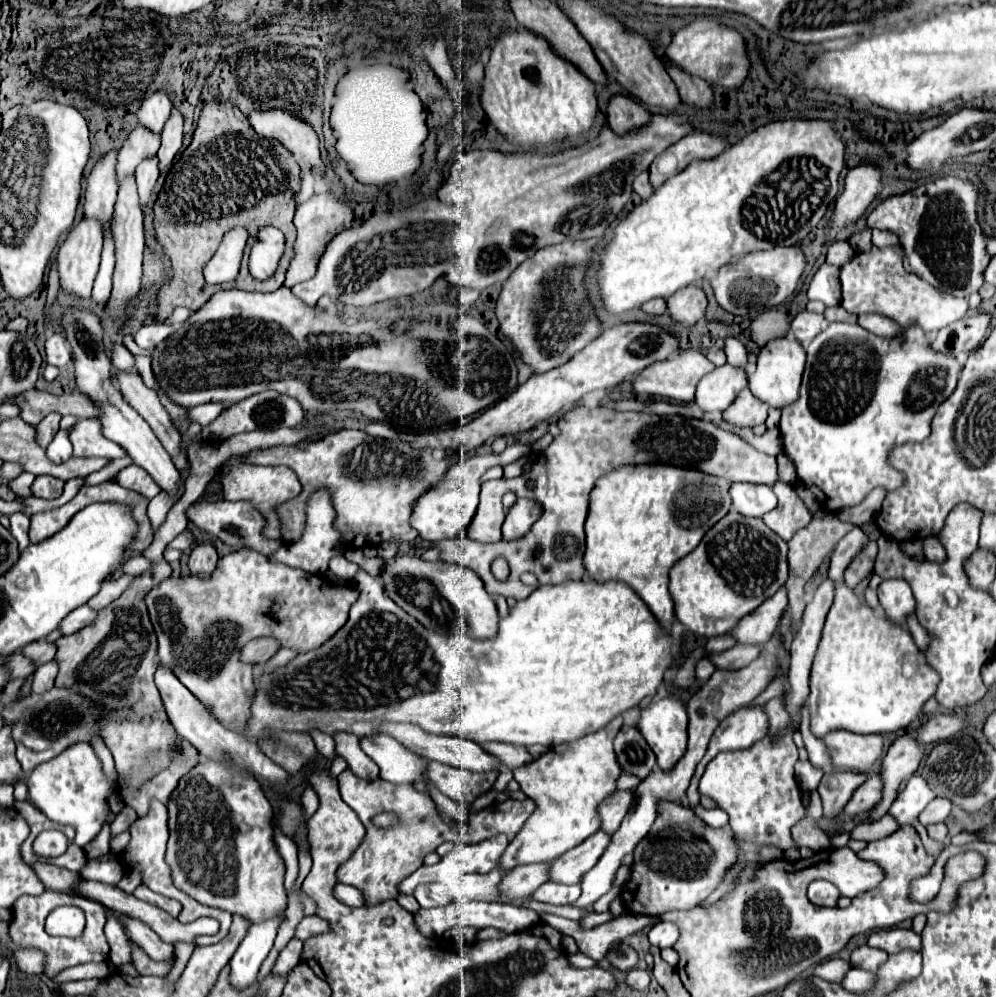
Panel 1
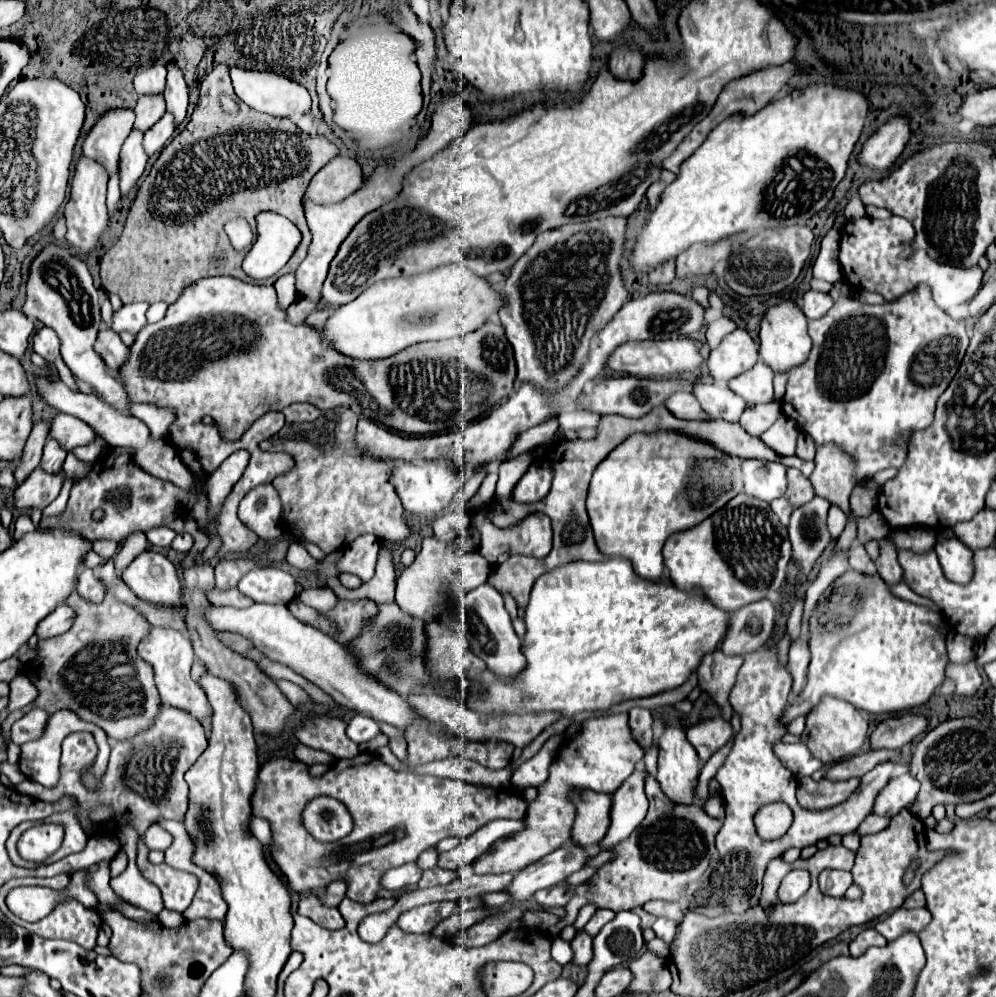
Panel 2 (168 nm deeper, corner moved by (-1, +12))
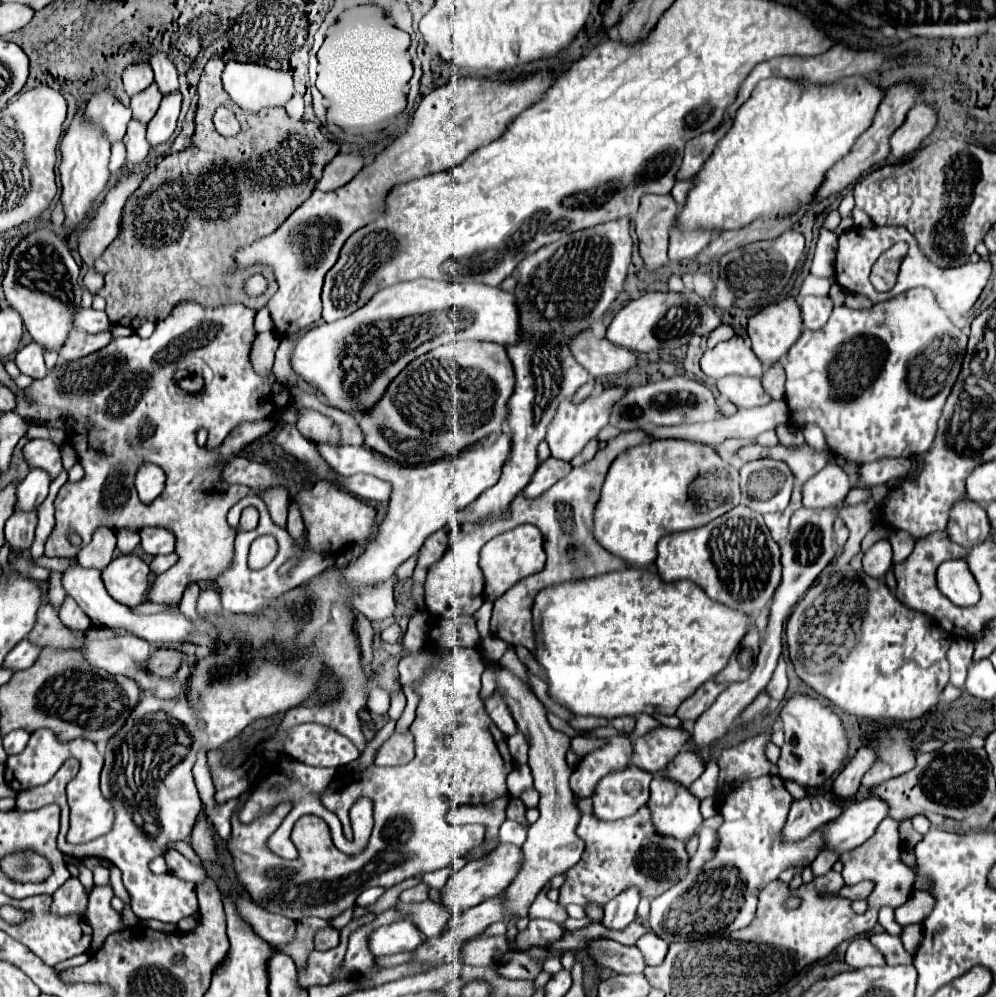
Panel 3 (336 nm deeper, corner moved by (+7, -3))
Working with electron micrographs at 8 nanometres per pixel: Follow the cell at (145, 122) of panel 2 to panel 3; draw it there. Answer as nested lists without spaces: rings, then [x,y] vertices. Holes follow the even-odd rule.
[[[153,83],[153,87],[147,87],[145,91],[141,91],[141,95],[135,95],[131,99],[131,111],[133,111],[133,119],[141,121],[143,125],[147,125],[157,109],[159,109],[159,103],[161,103],[161,93],[157,91],[157,85]]]

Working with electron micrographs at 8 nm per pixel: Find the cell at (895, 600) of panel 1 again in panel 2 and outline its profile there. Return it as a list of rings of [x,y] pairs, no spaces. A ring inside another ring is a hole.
[[[889,538],[879,540],[879,556],[875,560],[875,566],[877,566],[877,574],[889,586],[903,580],[903,570],[897,562],[897,548],[893,548],[893,544],[889,544]]]

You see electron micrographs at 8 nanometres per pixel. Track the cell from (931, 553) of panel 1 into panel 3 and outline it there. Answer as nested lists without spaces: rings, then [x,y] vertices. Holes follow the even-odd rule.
[[[965,559],[945,561],[937,569],[939,591],[955,605],[969,607],[979,601],[979,587]]]

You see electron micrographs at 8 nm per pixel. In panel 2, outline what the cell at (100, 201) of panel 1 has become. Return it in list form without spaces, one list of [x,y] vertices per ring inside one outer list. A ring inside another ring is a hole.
[[[113,108],[101,114],[101,120],[93,124],[83,142],[85,156],[101,162],[113,174],[119,164],[119,150],[133,130],[133,122],[135,112],[131,108]]]

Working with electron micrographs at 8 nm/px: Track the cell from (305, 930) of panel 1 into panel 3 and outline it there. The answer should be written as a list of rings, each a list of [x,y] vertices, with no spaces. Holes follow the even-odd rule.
[[[327,925],[325,929],[319,929],[319,931],[315,933],[313,943],[315,943],[315,949],[321,949],[321,951],[333,949],[333,947],[337,947],[337,943],[339,943],[339,931],[337,931],[335,927]]]

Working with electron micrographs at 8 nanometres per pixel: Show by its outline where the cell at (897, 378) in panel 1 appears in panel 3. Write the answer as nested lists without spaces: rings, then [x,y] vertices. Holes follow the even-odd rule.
[[[917,287],[917,289],[909,289],[897,297],[893,297],[891,301],[885,303],[877,303],[871,309],[849,309],[849,307],[835,307],[829,321],[817,329],[817,331],[803,331],[801,337],[797,339],[797,343],[791,347],[789,355],[783,359],[783,367],[787,373],[787,383],[785,383],[785,401],[789,407],[789,421],[795,427],[805,427],[807,423],[815,423],[823,435],[825,441],[829,445],[829,451],[837,457],[843,457],[845,461],[863,465],[863,463],[871,463],[877,461],[881,457],[917,457],[921,453],[925,453],[931,445],[933,445],[933,437],[935,437],[935,427],[937,427],[937,419],[941,415],[941,407],[945,405],[947,395],[951,393],[951,387],[961,371],[961,363],[965,357],[965,347],[967,347],[967,337],[961,333],[961,329],[957,329],[955,325],[951,325],[951,321],[947,319],[947,315],[937,307],[937,301],[933,299],[933,293],[925,287]]]

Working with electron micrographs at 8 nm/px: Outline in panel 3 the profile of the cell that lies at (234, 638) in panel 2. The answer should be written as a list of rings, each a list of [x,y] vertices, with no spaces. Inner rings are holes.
[[[157,649],[153,651],[153,659],[149,659],[149,671],[153,671],[155,675],[173,677],[181,667],[181,661],[185,659],[189,659],[189,667],[195,667],[199,655],[189,657],[185,651],[177,651],[177,649]]]

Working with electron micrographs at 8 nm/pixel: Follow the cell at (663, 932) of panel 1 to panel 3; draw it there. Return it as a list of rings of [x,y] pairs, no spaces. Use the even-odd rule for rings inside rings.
[[[647,931],[639,941],[637,941],[637,947],[639,951],[645,955],[645,961],[649,965],[659,965],[665,955],[667,955],[667,947],[669,943],[663,941],[659,935],[655,935],[653,931]]]

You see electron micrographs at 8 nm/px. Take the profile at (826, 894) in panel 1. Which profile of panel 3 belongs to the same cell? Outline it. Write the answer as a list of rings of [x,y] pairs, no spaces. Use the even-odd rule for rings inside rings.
[[[863,881],[863,883],[857,883],[857,885],[853,885],[853,887],[849,887],[849,885],[845,885],[845,887],[841,887],[839,889],[839,893],[835,893],[837,897],[845,897],[845,899],[865,899],[867,895],[869,895],[869,891],[871,891],[871,887],[869,887],[869,883],[867,881]]]

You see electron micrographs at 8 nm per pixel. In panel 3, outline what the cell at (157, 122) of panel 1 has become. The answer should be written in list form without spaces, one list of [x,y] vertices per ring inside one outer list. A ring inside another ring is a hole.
[[[139,63],[139,65],[125,69],[123,85],[125,85],[125,93],[129,97],[145,91],[151,83],[153,83],[153,69],[149,63]]]

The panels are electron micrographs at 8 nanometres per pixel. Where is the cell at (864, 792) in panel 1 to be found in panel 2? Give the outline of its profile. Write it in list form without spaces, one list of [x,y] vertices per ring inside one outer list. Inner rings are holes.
[[[801,778],[797,788],[797,800],[807,810],[825,810],[845,802],[855,792],[857,786],[859,786],[859,780],[855,778],[841,780],[841,782],[833,782],[827,778],[813,782],[811,778]]]

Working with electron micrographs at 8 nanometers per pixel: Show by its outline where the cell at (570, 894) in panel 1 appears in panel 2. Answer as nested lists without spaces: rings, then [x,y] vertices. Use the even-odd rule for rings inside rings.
[[[547,888],[547,890],[539,890],[533,898],[541,908],[549,910],[549,908],[565,906],[569,900],[569,892],[563,888]]]

